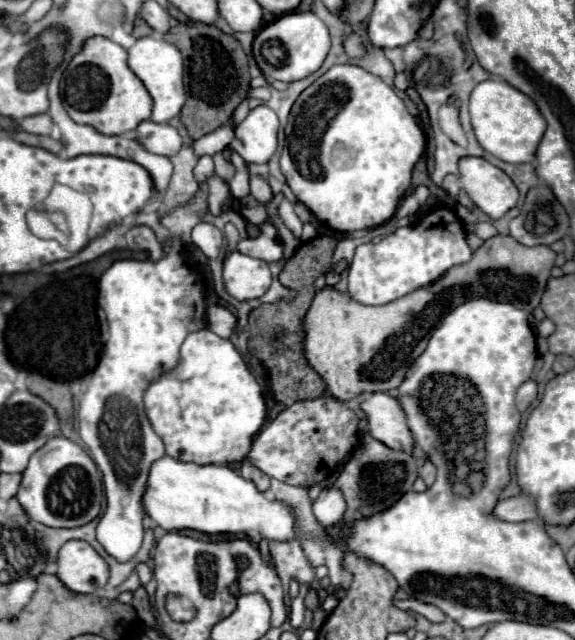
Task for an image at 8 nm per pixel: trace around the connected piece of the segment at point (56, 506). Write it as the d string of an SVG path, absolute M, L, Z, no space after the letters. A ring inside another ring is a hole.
M52 437L30 457L28 469L22 473L16 499L32 521L48 527L80 527L100 515L102 473L82 447L66 437Z

